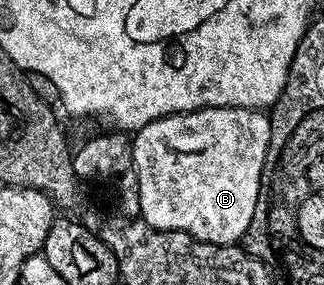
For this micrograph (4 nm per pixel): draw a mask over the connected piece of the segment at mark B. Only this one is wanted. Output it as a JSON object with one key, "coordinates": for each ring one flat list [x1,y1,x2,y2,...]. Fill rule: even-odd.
{"coordinates":[[204,106,202,110,187,110,180,114,168,114,166,118,157,118,149,122,143,129,132,135,133,167,137,173,139,188,140,217,148,226,156,230,174,230,197,238,201,242,210,242,220,246,232,246,240,243,245,237,247,228,253,225,253,217,257,211,257,197,261,195,261,173,267,156,267,148,271,140,271,124,269,114,259,110,248,110,242,106]]}

